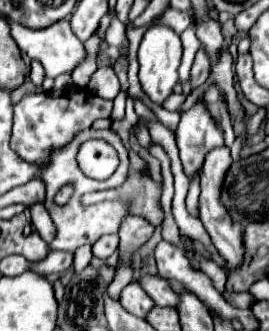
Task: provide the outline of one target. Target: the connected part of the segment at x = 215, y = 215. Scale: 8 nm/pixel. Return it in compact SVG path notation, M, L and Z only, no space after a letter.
M226 145L214 147L212 151L208 151L208 155L204 159L204 165L200 169L200 219L202 219L208 235L212 237L214 247L226 259L228 269L234 271L242 263L242 255L244 255L244 247L242 247L244 227L240 223L232 221L228 217L228 211L220 205L220 181L224 179L224 173L228 171L228 165L232 165L232 157L230 157L230 149Z

